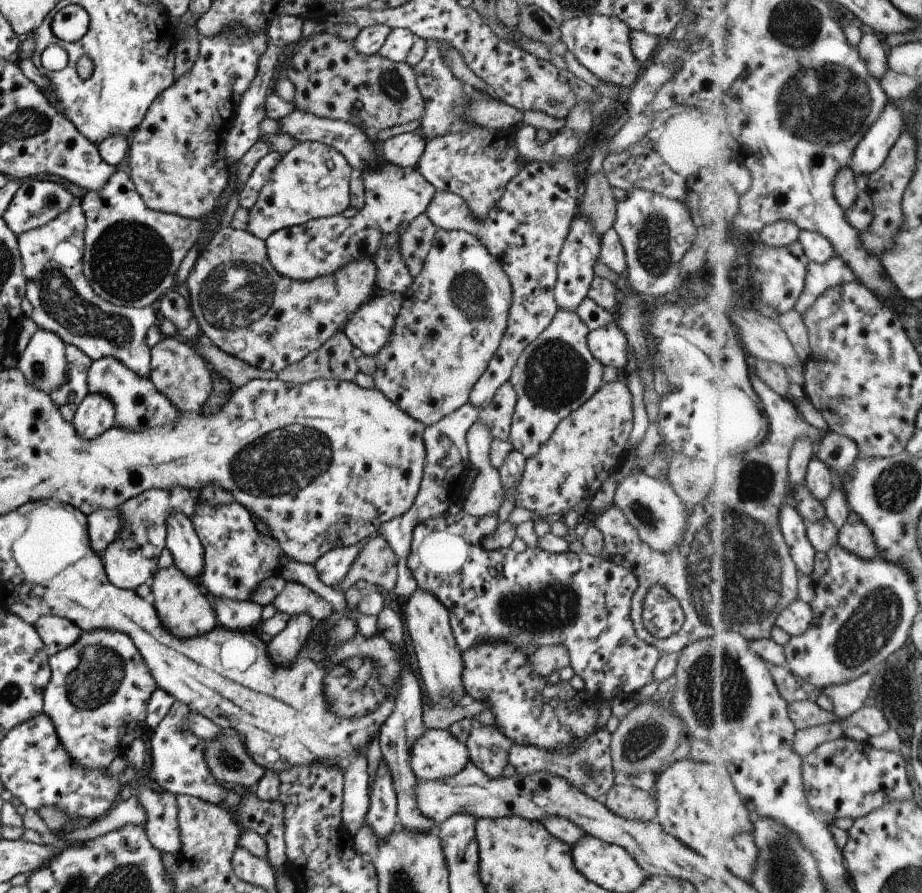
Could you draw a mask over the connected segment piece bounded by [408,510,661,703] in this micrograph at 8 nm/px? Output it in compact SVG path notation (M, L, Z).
M463 510L458 514L440 517L428 518L422 520L413 531L413 540L411 543L412 549L408 556L408 567L417 581L418 588L432 594L438 600L442 602L442 606L448 610L449 622L452 628L455 642L461 652L464 650L470 650L472 646L482 646L484 642L506 642L510 646L514 646L516 650L526 650L528 654L533 654L539 647L562 644L566 648L568 658L570 658L570 666L574 670L574 674L580 676L580 679L585 684L585 691L594 698L594 701L606 700L608 703L612 703L614 698L631 699L635 692L638 692L642 686L646 686L652 683L654 678L654 666L658 662L661 654L650 644L643 642L634 630L632 620L630 618L630 604L632 603L632 594L638 589L638 580L634 576L634 572L624 568L624 566L617 565L615 561L604 560L601 556L593 556L582 551L580 554L574 554L574 552L562 552L562 554L550 553L543 550L538 545L536 548L527 548L521 554L517 554L512 548L500 548L499 550L488 551L485 550L480 540L489 536L493 532L493 526L498 523L498 515L490 514L490 516L482 516L482 518L474 518L466 514Z

